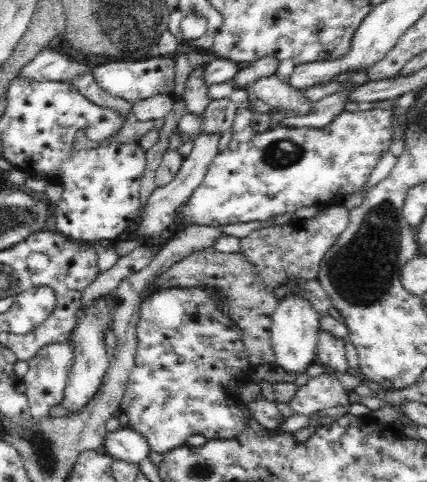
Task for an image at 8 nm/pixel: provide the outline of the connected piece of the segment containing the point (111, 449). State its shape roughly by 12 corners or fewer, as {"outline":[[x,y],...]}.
{"outline":[[129,426],[108,433],[102,446],[136,465],[152,455],[146,437]]}

